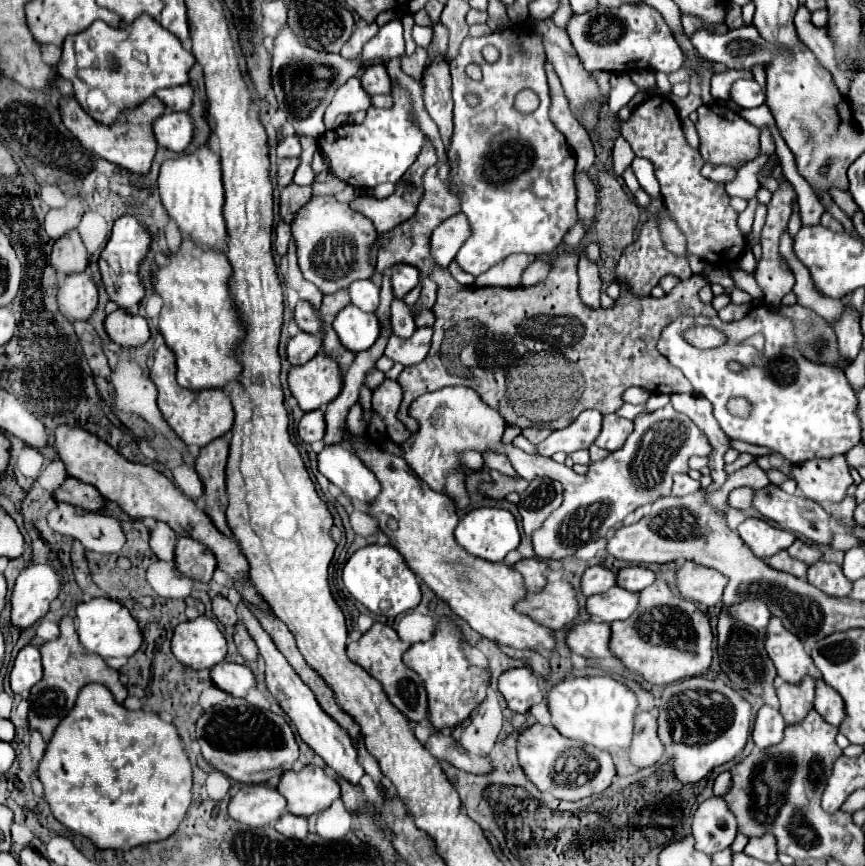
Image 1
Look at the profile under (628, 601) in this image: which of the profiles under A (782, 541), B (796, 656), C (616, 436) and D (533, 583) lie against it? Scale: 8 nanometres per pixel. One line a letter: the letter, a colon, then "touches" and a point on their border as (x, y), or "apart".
A: apart
B: apart
C: apart
D: apart

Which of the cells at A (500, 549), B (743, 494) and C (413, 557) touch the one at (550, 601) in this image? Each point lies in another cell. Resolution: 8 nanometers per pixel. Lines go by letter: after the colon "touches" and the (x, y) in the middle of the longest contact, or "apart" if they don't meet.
A: apart
B: apart
C: touches (529, 615)

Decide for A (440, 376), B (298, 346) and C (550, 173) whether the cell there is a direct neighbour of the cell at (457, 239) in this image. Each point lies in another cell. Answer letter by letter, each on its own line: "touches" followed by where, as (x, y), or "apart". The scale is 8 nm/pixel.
A: touches (430, 241)
B: apart
C: touches (467, 238)

